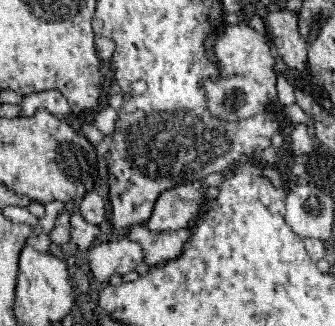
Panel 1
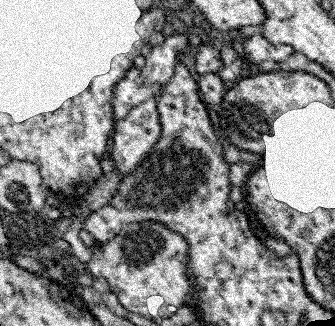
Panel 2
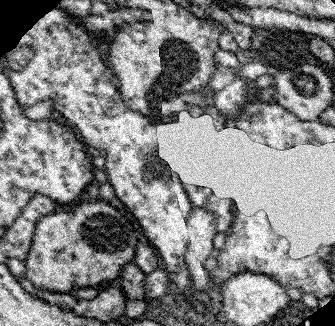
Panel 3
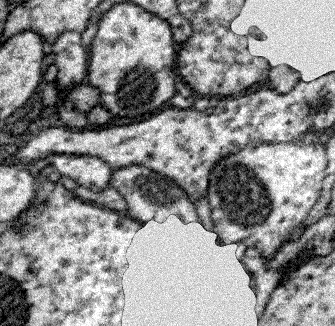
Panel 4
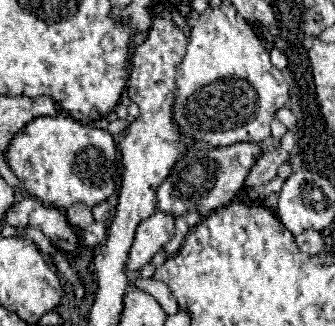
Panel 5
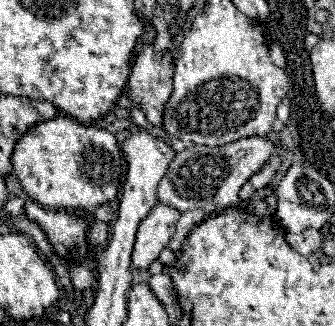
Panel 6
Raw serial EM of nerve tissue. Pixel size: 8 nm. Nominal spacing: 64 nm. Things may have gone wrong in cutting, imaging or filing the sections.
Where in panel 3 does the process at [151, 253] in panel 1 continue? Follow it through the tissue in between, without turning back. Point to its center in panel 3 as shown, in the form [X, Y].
[221, 203]

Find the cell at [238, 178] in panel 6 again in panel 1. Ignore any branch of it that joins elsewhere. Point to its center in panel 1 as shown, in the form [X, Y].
[176, 209]

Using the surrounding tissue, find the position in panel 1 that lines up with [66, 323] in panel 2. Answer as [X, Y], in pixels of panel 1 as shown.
[331, 68]

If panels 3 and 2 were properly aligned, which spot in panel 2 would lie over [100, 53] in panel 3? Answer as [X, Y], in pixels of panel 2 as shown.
[205, 298]

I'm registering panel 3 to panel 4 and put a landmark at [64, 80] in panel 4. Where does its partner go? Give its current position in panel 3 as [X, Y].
[126, 301]

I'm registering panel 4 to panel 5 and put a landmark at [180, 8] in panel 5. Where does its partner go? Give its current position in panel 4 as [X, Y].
[317, 120]

